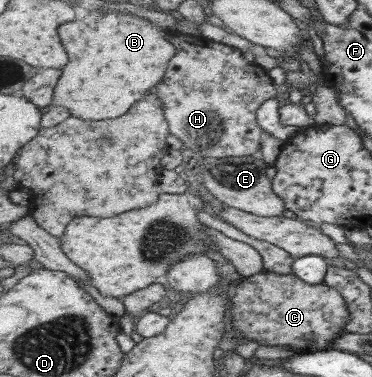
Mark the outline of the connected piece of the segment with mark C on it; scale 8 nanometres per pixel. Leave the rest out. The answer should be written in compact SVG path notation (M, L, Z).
M261 272L241 278L229 304L234 329L260 345L279 345L303 354L323 351L346 331L351 310L338 289L325 283L311 285L294 273Z

